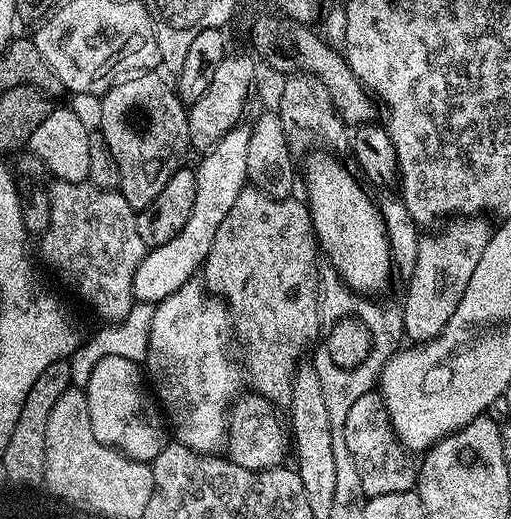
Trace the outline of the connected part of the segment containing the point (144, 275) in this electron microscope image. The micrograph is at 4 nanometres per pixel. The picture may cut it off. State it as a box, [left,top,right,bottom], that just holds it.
[133,124,251,302]

